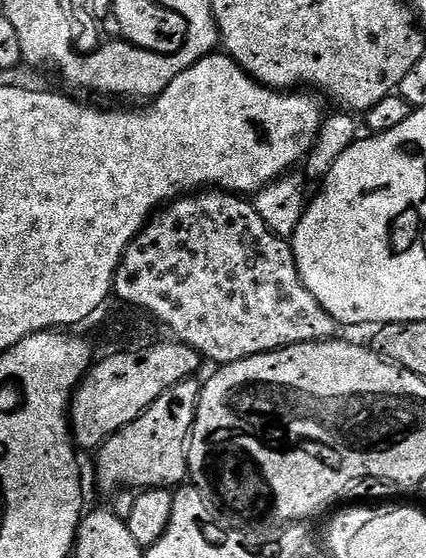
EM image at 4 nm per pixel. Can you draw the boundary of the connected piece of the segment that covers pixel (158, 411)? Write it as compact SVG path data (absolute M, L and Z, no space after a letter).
M197 380L176 383L160 399L152 403L138 416L96 450L98 457L98 485L102 489L117 491L129 489L170 489L187 480L186 451L190 439L190 428L196 419L196 407L202 394L202 385Z

